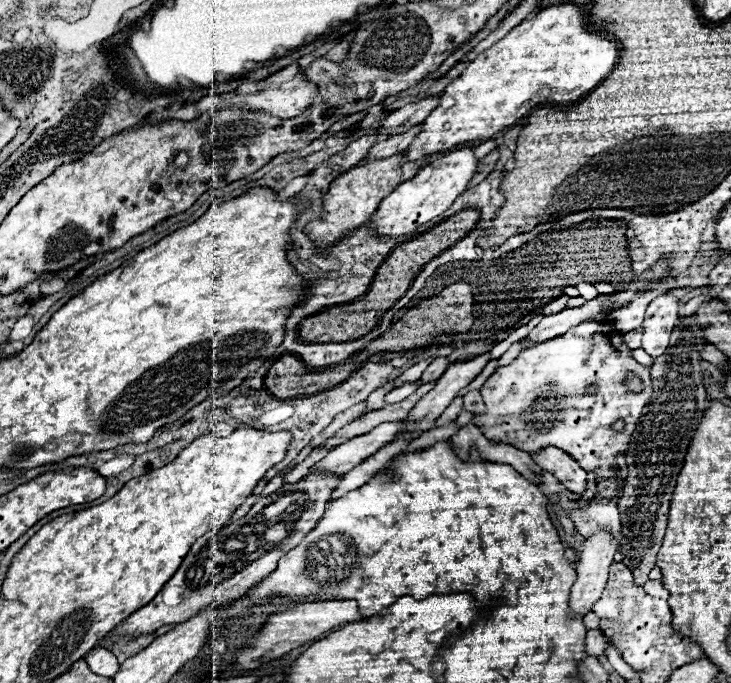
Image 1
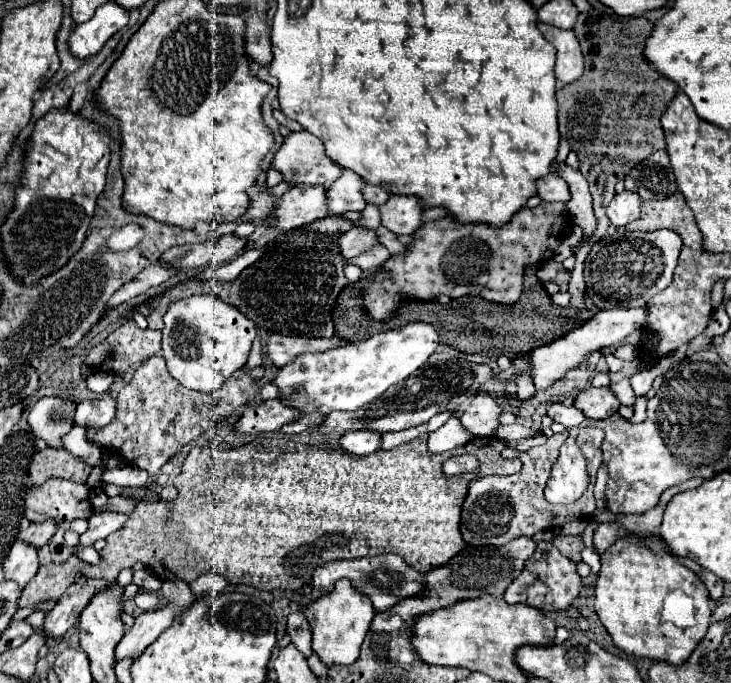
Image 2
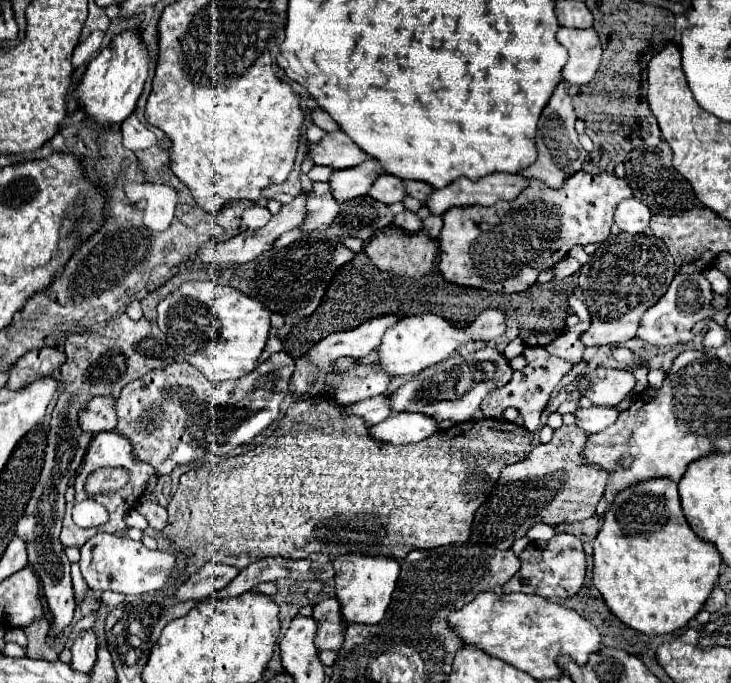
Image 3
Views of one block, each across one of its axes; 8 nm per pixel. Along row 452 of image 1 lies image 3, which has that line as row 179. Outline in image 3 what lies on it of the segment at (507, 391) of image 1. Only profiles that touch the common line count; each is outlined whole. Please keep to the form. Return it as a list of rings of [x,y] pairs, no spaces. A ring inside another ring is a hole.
[[[584,170],[570,176],[560,190],[552,190],[538,180],[530,180],[530,186],[512,202],[496,202],[492,208],[468,206],[468,208],[450,208],[442,220],[442,232],[438,236],[440,244],[440,264],[438,270],[446,282],[470,288],[482,288],[488,292],[524,292],[528,290],[542,270],[554,268],[564,256],[568,256],[572,246],[600,244],[610,236],[610,226],[614,224],[614,210],[620,200],[630,198],[630,186],[626,180],[616,178],[614,174],[588,174]],[[488,226],[490,230],[482,230]]]

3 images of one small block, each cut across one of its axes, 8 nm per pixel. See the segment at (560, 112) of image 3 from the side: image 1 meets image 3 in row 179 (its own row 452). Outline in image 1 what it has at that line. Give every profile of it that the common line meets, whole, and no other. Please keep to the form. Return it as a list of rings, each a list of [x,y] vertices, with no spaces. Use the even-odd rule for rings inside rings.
[[[546,446],[540,452],[530,454],[534,458],[534,462],[538,462],[538,466],[542,466],[542,470],[550,470],[550,474],[554,474],[554,478],[560,478],[560,482],[570,490],[570,492],[578,492],[582,494],[586,488],[586,470],[582,470],[578,466],[578,462],[574,462],[574,458],[570,458],[570,454],[550,454],[550,446]]]

